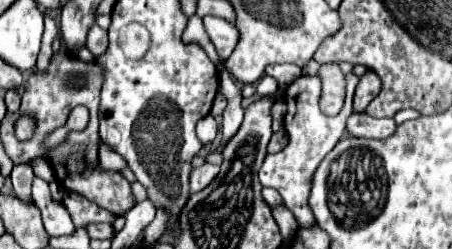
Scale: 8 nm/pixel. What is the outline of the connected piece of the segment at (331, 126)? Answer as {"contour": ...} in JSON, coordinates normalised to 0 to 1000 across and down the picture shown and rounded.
{"contour":[[[666,301],[657,309],[626,373],[626,398],[635,414],[635,462],[631,462],[631,526],[639,542],[639,574],[626,606],[608,622],[591,622],[582,647],[582,671],[573,687],[573,719],[582,751],[604,751],[622,775],[631,823],[644,839],[653,880],[662,888],[662,912],[692,912],[692,847],[684,831],[684,767],[688,767],[688,719],[692,687],[706,671],[710,639],[746,582],[746,566],[763,534],[768,470],[781,454],[781,373],[794,333],[790,301],[768,301],[768,398],[759,422],[759,446],[746,470],[710,462],[706,438],[706,365],[710,365],[710,317],[697,301]]]}

